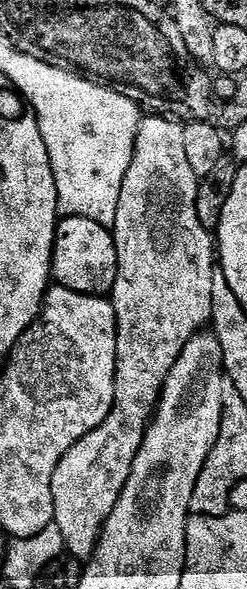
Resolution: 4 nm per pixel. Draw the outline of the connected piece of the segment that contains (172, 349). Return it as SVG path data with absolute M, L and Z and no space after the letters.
M146 115L142 119L139 130L137 131L137 137L135 138L135 150L131 158L131 166L127 166L127 176L123 178L123 186L119 190L119 210L115 210L115 222L111 226L111 231L115 238L115 250L119 258L115 286L111 293L113 309L117 315L115 402L111 406L111 414L107 414L107 418L103 418L103 422L99 426L95 426L95 430L91 430L91 434L79 438L79 442L75 442L75 446L71 446L71 450L67 450L67 454L63 454L63 458L55 470L55 478L51 478L51 498L55 498L53 523L57 524L61 534L63 534L63 542L65 543L64 551L69 556L71 554L75 559L81 560L80 562L88 561L89 557L93 555L93 551L97 549L97 543L101 537L103 526L107 522L111 510L115 510L115 502L119 502L119 494L131 474L131 466L139 454L139 446L143 446L145 431L148 430L149 424L153 421L153 413L157 411L157 404L161 401L163 386L167 382L167 378L171 374L171 370L175 366L179 354L183 354L183 346L192 336L196 336L198 332L202 331L213 318L211 286L213 285L213 273L215 271L215 240L211 235L210 229L205 228L203 222L199 222L199 210L195 210L197 181L199 177L195 174L195 170L191 170L191 165L187 163L187 153L183 146L183 130L185 129L185 124L180 119L166 116Z

